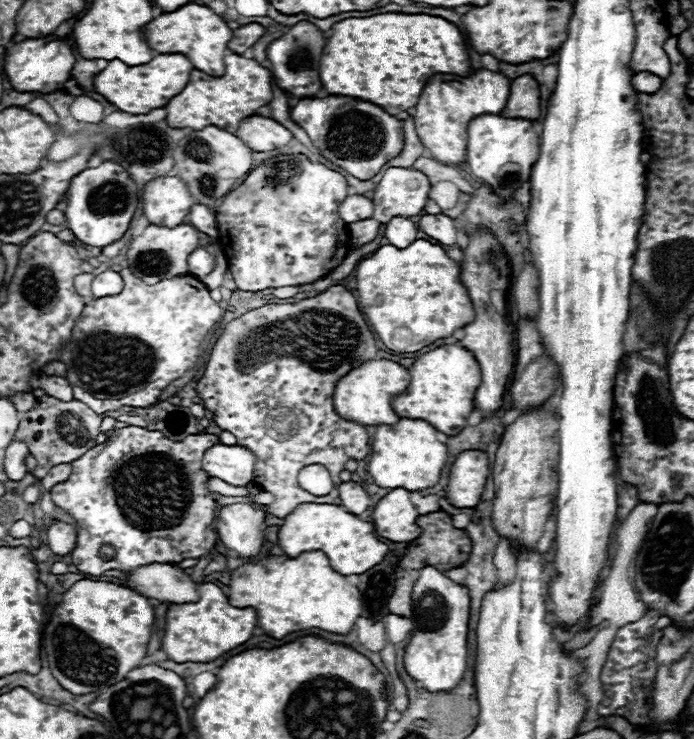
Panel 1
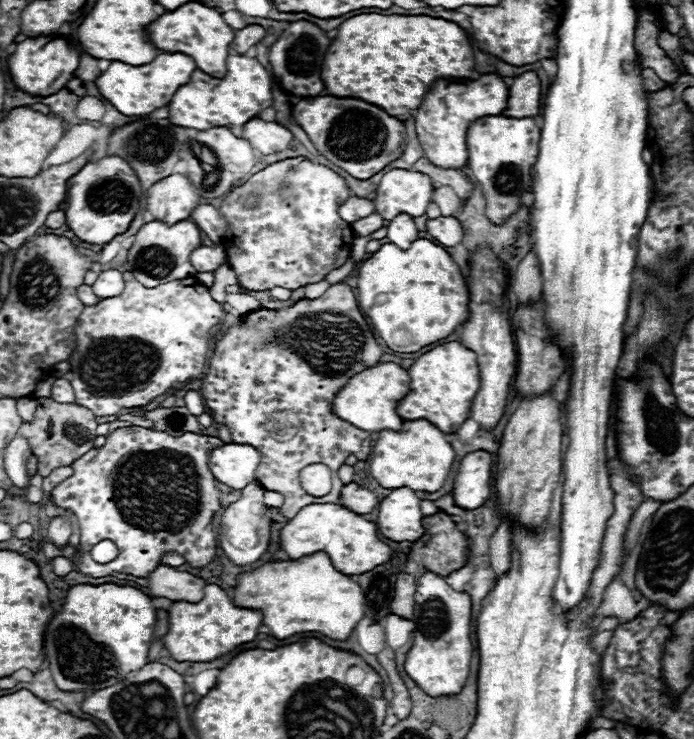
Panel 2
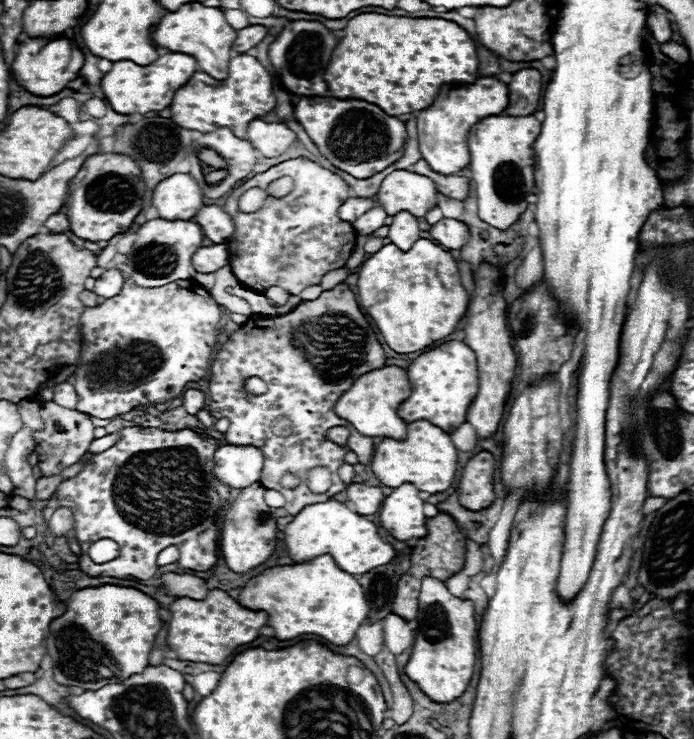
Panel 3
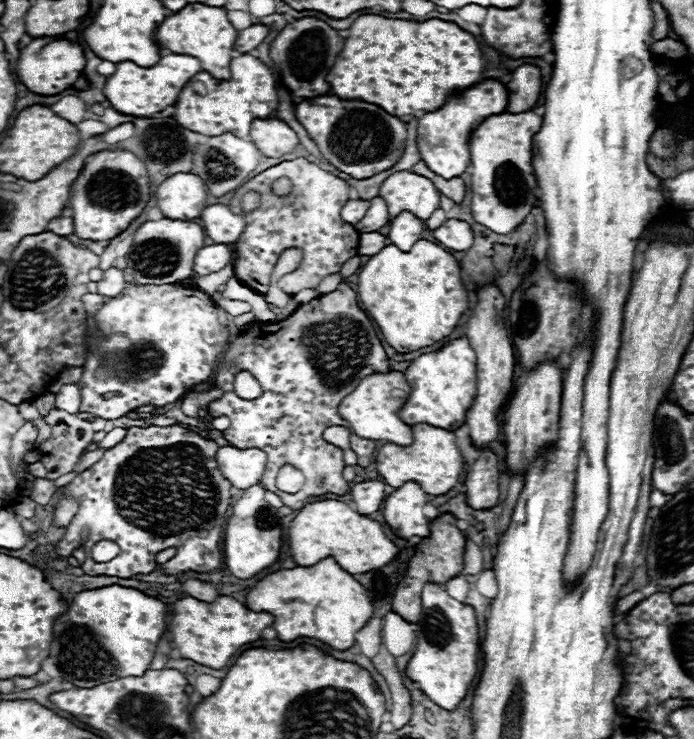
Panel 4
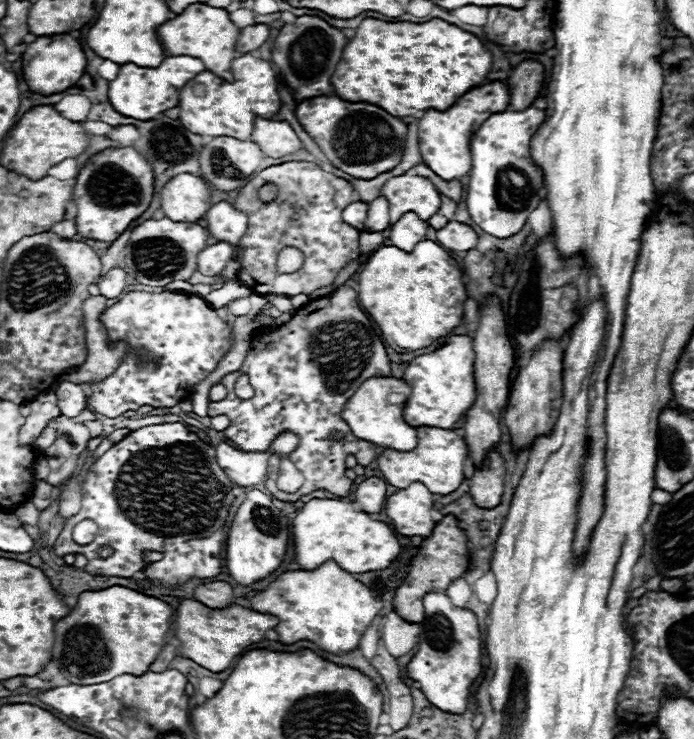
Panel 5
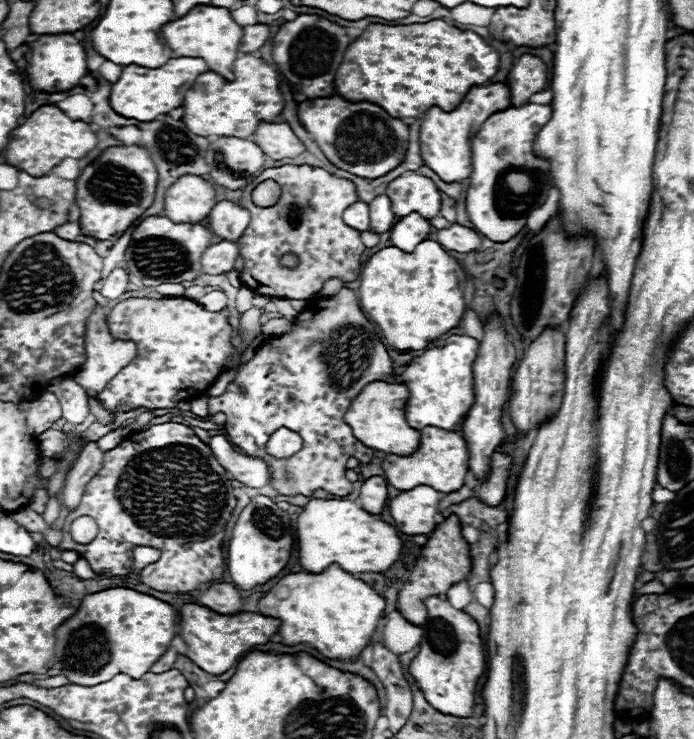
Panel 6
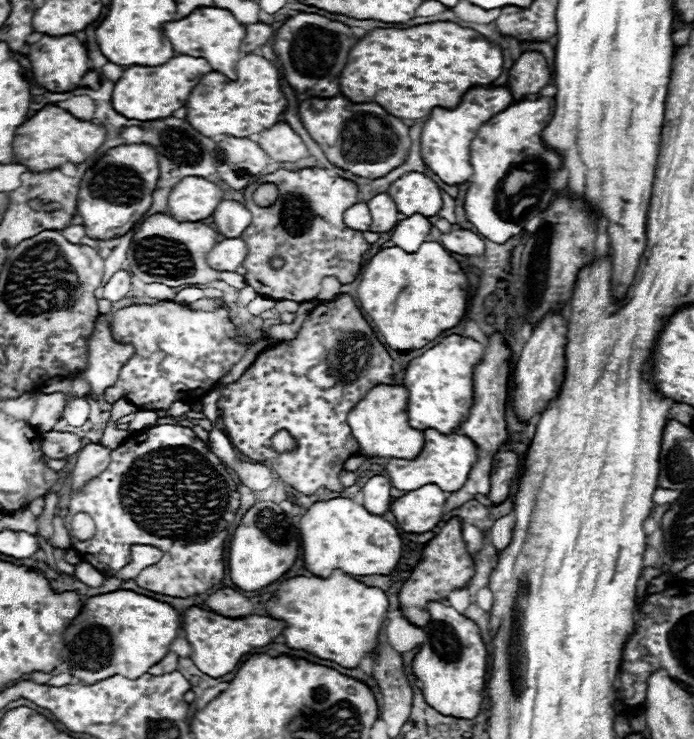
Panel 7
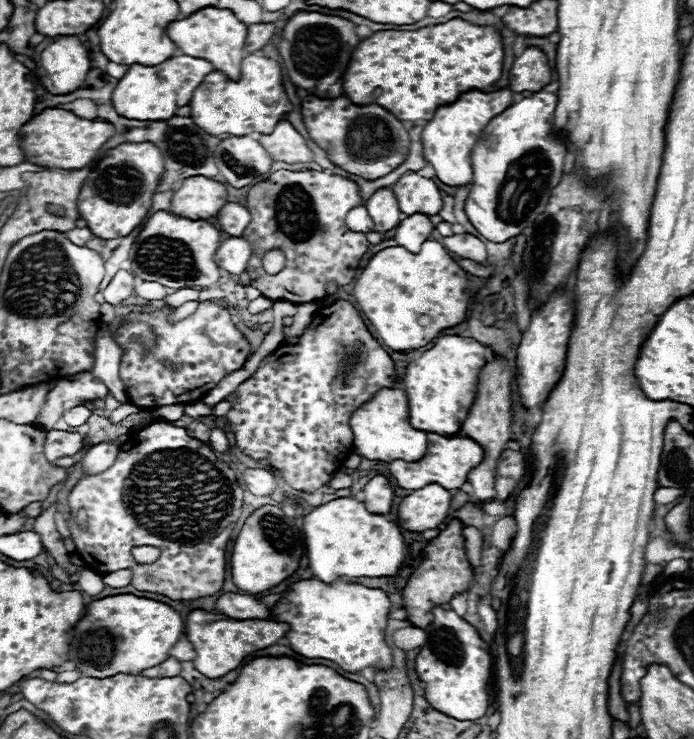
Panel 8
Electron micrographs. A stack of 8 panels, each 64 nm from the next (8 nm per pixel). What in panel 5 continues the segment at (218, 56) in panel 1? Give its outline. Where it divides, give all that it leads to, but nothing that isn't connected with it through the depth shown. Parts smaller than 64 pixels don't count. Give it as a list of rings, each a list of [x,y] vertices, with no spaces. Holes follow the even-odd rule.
[[[192,4],[182,14],[164,22],[158,28],[158,38],[170,54],[176,54],[176,56],[184,54],[184,56],[200,58],[206,70],[214,72],[226,82],[234,80],[230,72],[230,64],[236,54],[238,36],[240,36],[240,28],[234,26],[234,22],[230,20],[230,14],[224,8],[212,8],[208,4]]]

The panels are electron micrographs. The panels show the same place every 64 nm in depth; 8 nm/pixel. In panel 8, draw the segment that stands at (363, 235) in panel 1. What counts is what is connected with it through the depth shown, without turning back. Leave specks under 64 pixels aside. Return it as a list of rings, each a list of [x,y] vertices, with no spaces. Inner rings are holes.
[[[380,188],[376,190],[368,200],[366,200],[366,210],[370,218],[374,220],[374,230],[376,232],[388,232],[396,228],[402,220],[402,212],[398,208],[396,196],[392,188]]]

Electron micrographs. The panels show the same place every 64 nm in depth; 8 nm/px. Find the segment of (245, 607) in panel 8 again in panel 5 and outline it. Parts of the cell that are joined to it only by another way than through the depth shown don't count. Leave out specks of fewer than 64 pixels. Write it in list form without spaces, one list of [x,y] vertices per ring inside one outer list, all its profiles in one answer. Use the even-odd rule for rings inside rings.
[[[210,582],[194,590],[194,598],[208,608],[226,608],[234,602],[232,586],[228,582]]]

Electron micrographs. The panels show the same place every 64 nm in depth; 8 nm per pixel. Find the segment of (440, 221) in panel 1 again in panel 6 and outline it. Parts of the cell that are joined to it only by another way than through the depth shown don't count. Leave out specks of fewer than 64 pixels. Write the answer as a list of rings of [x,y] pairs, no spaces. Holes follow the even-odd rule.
[[[452,224],[450,228],[438,230],[438,242],[446,250],[454,250],[454,252],[460,252],[460,254],[476,252],[482,246],[478,232],[474,232],[472,228],[460,226],[460,224]]]

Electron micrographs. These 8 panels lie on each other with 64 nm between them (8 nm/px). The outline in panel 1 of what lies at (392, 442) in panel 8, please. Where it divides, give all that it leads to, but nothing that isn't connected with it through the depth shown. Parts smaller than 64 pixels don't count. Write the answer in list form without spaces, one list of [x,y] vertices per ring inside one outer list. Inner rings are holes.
[[[372,360],[360,364],[360,368],[354,368],[350,374],[346,374],[334,390],[334,410],[352,422],[358,422],[362,426],[380,426],[388,424],[394,426],[400,416],[390,406],[390,400],[400,396],[410,384],[410,374],[404,366],[392,360]]]

